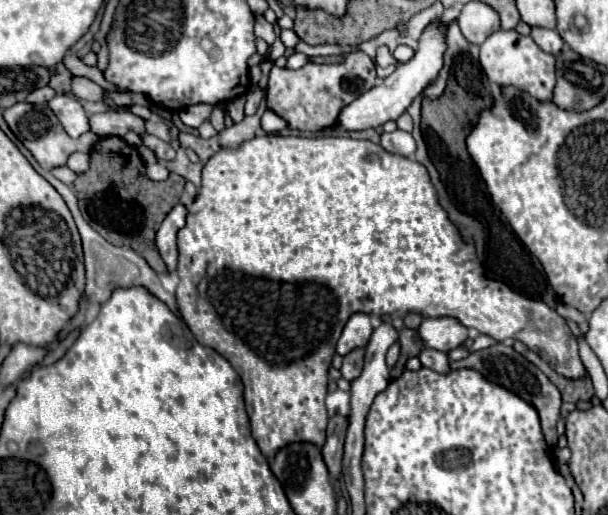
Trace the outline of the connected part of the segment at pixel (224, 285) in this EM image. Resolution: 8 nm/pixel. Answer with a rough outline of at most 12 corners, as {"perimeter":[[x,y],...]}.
{"perimeter":[[345,136],[207,160],[179,312],[271,462],[323,446],[355,312],[453,316],[583,378],[417,160]]}

